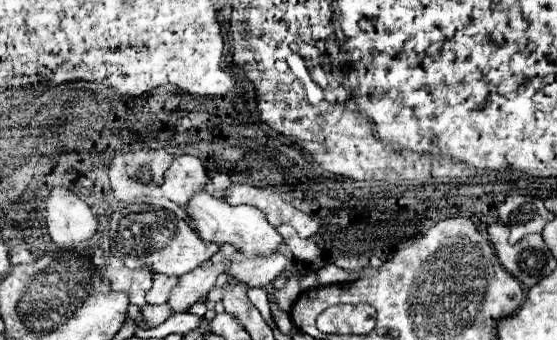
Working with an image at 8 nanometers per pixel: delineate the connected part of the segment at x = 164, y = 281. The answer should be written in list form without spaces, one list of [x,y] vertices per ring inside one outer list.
[[[156,273],[154,275],[154,283],[152,283],[150,291],[146,293],[146,301],[150,305],[162,305],[162,303],[166,303],[166,299],[170,295],[170,289],[174,287],[176,281],[178,281],[178,277],[170,277],[170,275]]]

